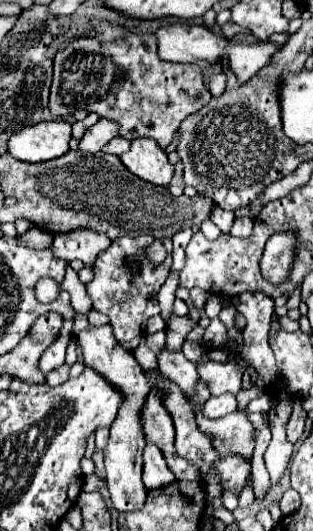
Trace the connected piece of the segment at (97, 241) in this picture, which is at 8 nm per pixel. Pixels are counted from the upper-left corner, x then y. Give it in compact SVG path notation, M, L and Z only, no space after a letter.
M75 229L69 233L57 233L51 251L59 259L81 259L85 265L93 267L97 255L109 245L111 241L103 233L93 233L93 229Z

